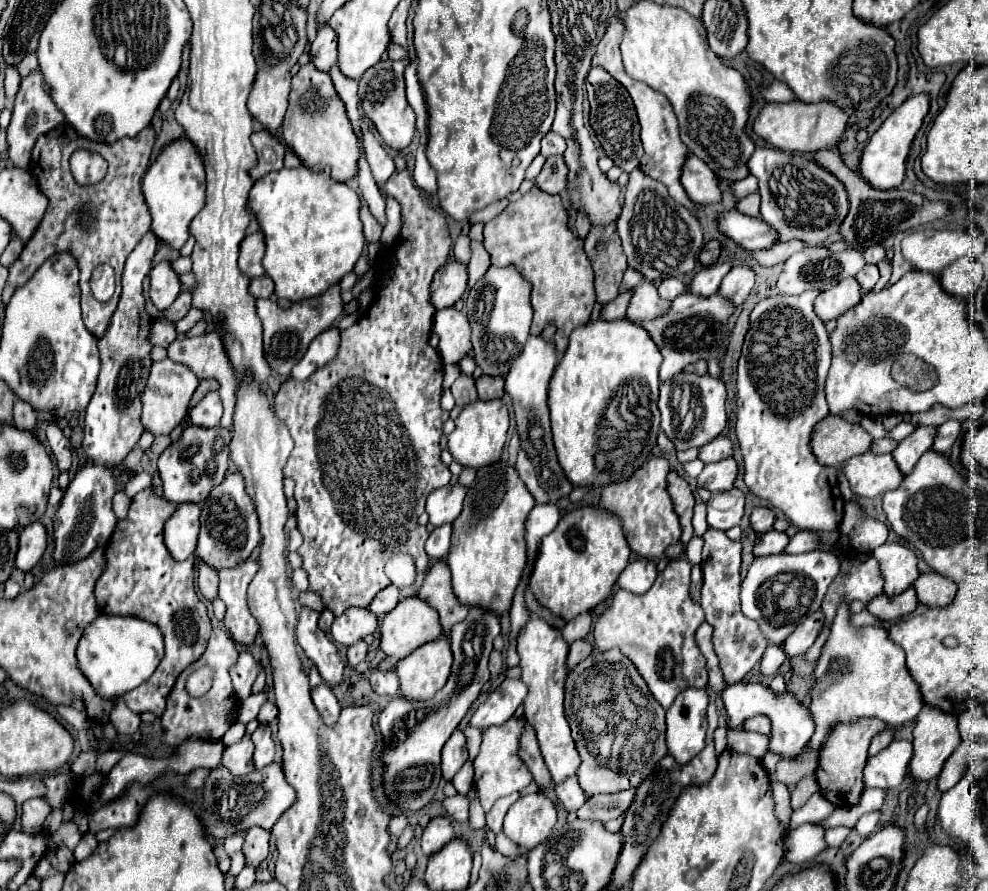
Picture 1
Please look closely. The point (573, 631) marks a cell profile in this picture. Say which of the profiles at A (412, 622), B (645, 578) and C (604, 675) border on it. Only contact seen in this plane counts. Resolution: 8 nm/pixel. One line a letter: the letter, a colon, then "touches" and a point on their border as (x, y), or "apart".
A: apart
B: apart
C: apart

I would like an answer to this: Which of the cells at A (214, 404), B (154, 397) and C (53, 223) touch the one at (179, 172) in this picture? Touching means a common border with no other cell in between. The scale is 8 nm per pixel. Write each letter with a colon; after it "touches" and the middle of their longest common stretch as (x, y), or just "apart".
A: apart
B: apart
C: touches (143, 197)

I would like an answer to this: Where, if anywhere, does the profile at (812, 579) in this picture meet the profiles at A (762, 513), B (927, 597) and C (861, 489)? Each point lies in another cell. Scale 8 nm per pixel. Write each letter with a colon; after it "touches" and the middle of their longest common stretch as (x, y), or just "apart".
A: apart
B: apart
C: apart

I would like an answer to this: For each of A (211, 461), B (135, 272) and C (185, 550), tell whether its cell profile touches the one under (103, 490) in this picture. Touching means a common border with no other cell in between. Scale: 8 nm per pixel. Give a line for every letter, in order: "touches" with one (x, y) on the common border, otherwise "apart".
A: apart
B: touches (102, 464)
C: apart

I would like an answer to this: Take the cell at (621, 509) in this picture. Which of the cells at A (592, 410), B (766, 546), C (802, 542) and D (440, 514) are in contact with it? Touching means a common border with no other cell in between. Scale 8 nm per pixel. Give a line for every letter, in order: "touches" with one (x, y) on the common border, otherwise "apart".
A: touches (628, 476)
B: apart
C: apart
D: apart

